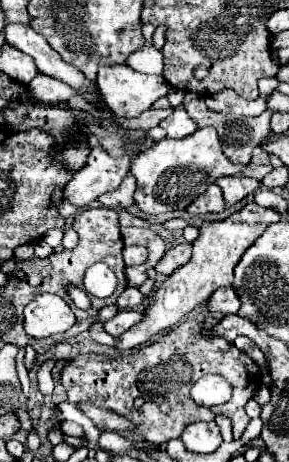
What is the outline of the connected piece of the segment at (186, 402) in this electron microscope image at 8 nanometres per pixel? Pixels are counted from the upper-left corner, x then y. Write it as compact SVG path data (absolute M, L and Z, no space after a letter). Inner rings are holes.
M213 316L183 322L173 330L169 330L165 336L161 336L157 342L147 344L129 356L107 358L103 354L91 352L67 360L67 364L61 370L61 384L65 388L67 402L99 406L125 420L131 420L137 432L153 444L165 444L171 438L179 438L189 424L199 420L211 422L217 414L231 418L233 436L235 440L241 440L247 424L251 422L251 418L245 414L245 404L259 388L261 374L255 362L247 354L237 350L233 344L229 344L223 338L205 336L205 330L215 322L217 320ZM205 374L223 376L231 384L233 396L227 404L213 408L199 406L189 396L189 388L191 388L189 384L175 386L173 382L173 380L195 380ZM137 398L145 400L141 412L133 408L133 402Z

